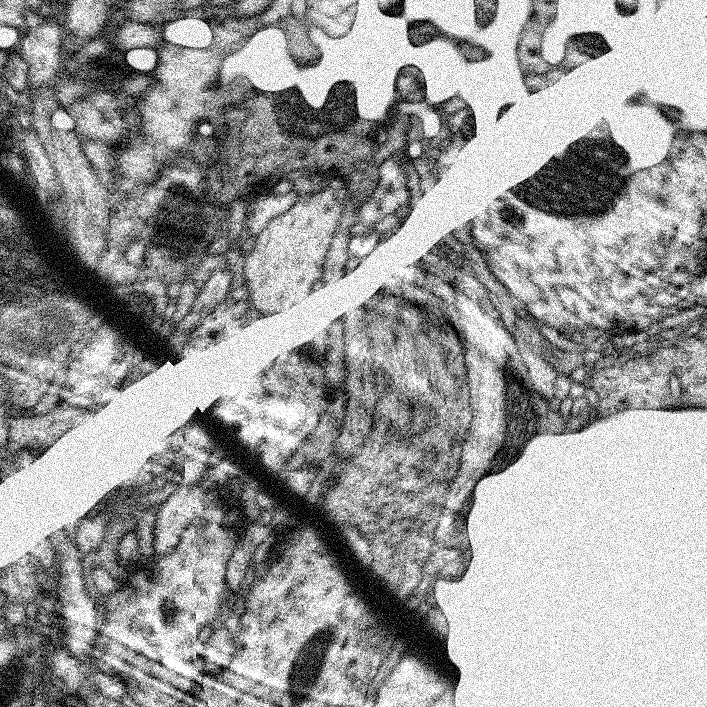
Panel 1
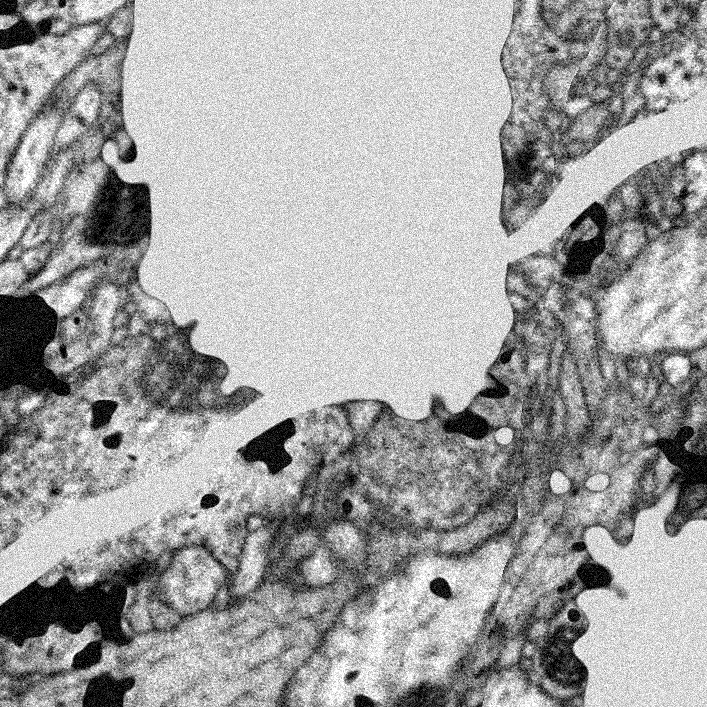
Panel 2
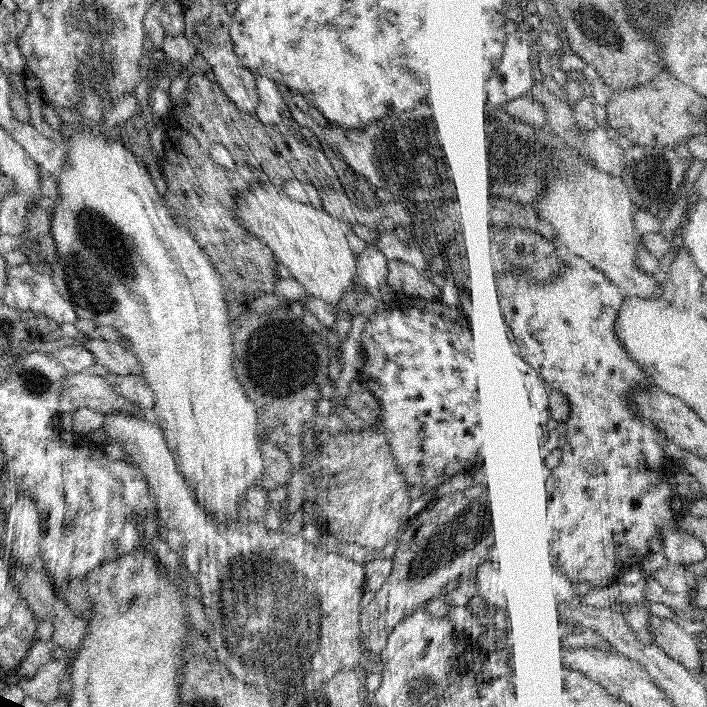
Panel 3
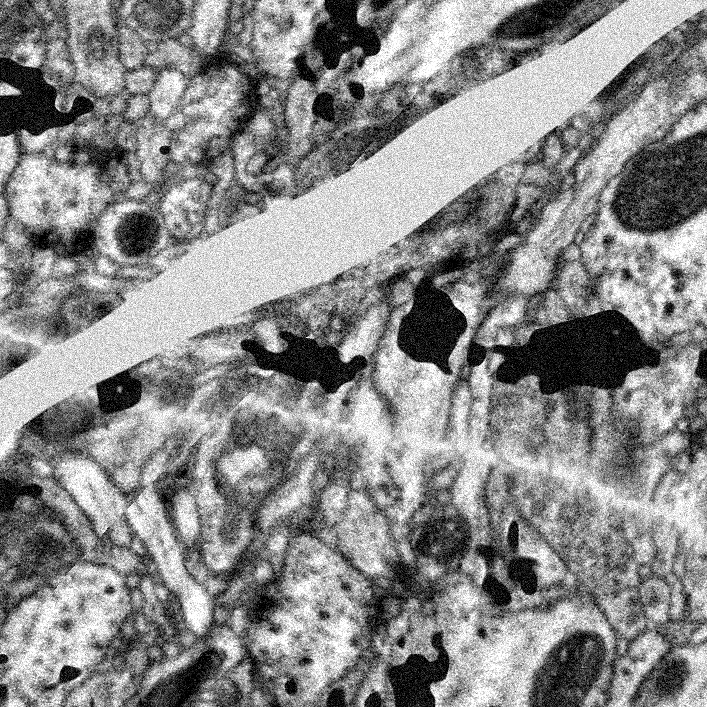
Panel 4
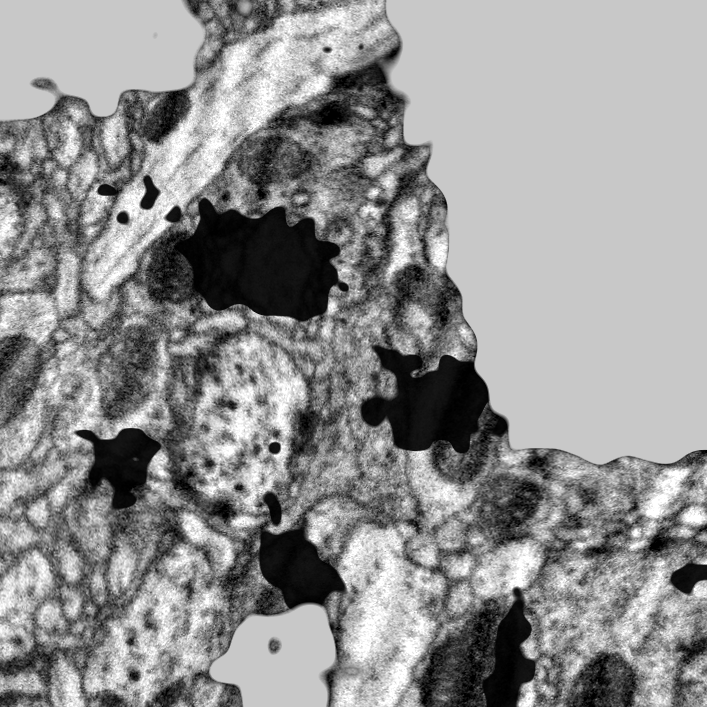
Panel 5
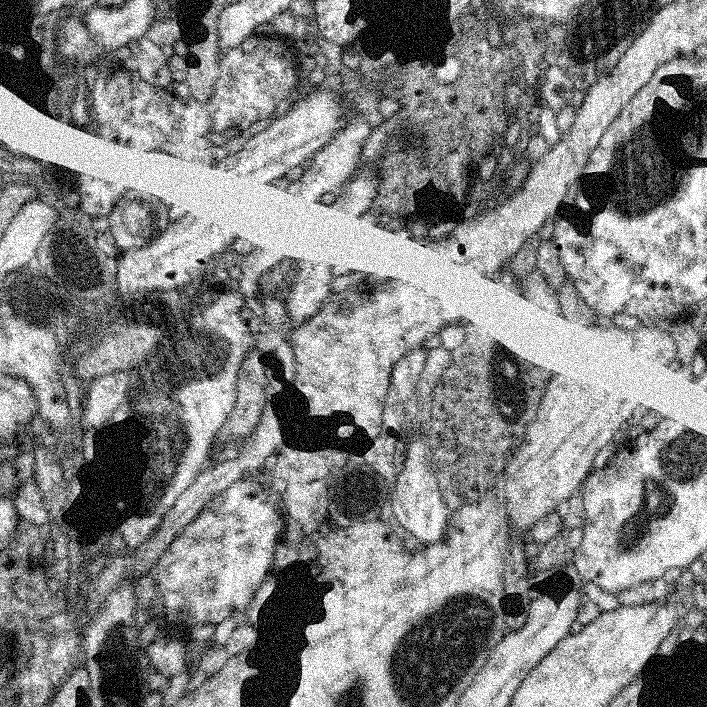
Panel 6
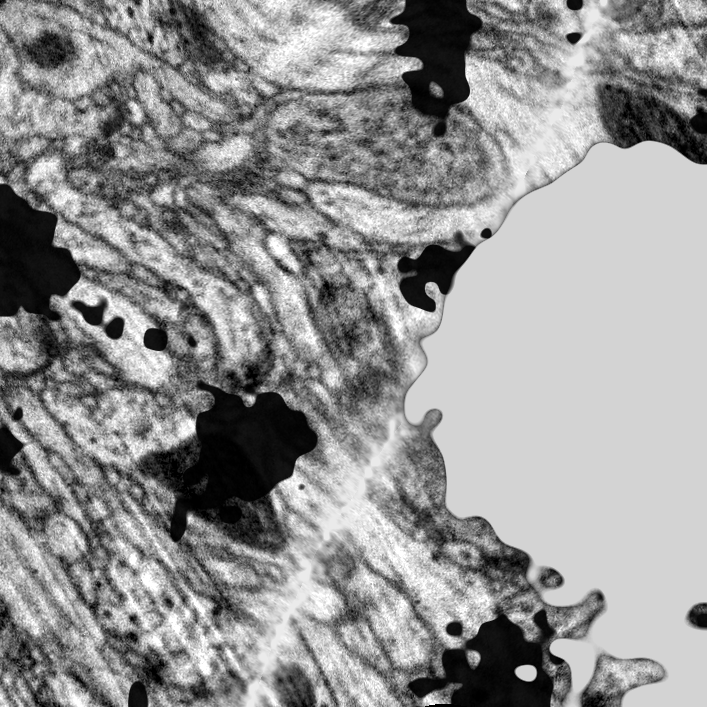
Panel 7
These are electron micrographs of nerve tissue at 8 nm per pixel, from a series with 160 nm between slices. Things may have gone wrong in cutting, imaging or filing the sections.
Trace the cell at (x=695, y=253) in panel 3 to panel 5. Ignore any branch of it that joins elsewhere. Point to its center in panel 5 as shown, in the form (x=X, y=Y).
(x=512, y=569)

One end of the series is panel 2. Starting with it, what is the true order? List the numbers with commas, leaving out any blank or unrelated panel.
2, 7, 6, 4, 1, 5, 3

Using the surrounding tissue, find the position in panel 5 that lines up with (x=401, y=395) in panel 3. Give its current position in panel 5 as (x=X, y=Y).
(x=211, y=390)

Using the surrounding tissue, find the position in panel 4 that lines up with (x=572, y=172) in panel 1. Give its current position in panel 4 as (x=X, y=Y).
(x=659, y=178)

